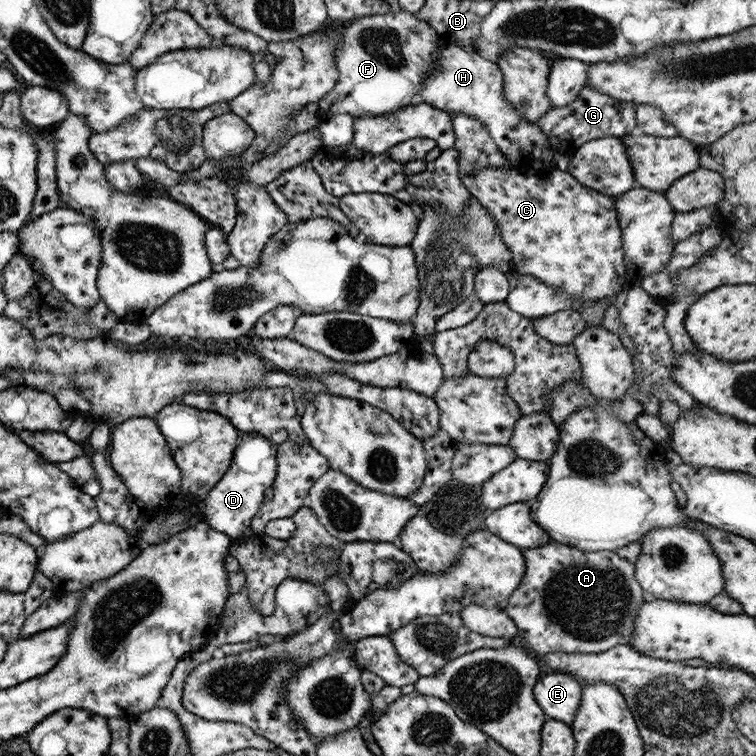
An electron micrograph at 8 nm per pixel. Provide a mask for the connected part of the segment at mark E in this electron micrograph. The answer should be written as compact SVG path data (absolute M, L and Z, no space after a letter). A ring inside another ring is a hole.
M544 673L533 685L533 699L544 715L569 725L580 706L581 685L567 673Z

